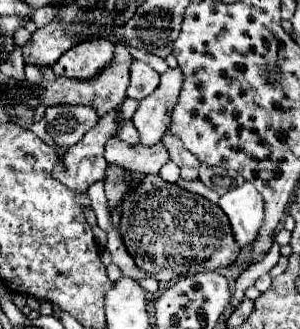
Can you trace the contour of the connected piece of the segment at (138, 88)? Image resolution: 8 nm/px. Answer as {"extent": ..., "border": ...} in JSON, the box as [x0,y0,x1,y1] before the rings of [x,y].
{"extent":[127,59,159,101],"border":[[[133,59],[129,75],[131,75],[131,83],[127,89],[127,97],[131,97],[131,99],[141,101],[147,95],[151,95],[159,85],[159,73],[155,69],[151,69],[149,65],[145,65],[143,61]]]}

